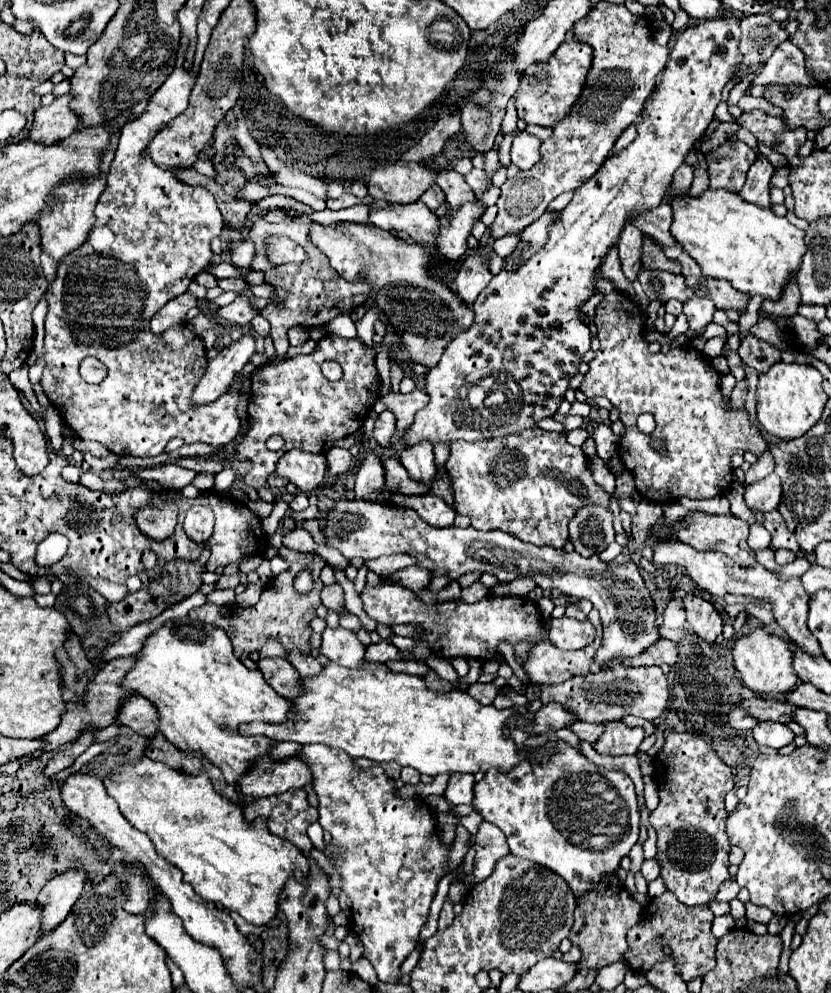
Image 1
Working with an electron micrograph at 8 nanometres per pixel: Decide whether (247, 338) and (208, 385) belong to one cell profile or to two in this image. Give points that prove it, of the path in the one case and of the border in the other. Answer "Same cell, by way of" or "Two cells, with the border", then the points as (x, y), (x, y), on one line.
Same cell, by way of (228, 358)

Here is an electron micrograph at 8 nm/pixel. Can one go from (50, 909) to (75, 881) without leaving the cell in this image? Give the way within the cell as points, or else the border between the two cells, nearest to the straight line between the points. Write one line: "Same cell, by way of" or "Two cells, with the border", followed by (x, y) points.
Same cell, by way of (59, 893)

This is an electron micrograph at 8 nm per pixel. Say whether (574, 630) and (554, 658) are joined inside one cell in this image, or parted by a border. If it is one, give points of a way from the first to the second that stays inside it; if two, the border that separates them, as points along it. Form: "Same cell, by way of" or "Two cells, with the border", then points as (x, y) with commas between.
Two cells, with the border (548, 639), (560, 650), (575, 651), (589, 646), (591, 642), (595, 641), (597, 630), (591, 624), (591, 621), (586, 619)

